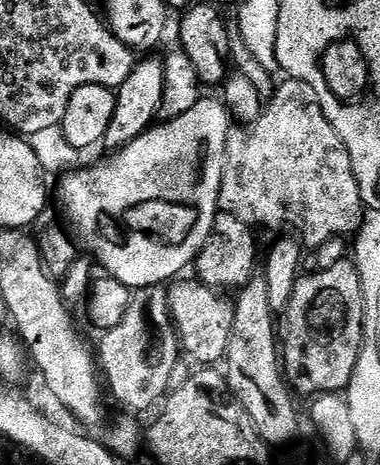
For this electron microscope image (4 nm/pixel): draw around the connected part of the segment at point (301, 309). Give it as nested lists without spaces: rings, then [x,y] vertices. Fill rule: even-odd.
[[[352,261],[337,262],[334,266],[329,266],[326,270],[321,270],[318,274],[309,274],[306,278],[301,278],[293,286],[293,291],[289,294],[289,303],[285,306],[285,315],[279,318],[279,362],[283,367],[283,378],[289,382],[301,394],[311,394],[318,396],[322,394],[334,394],[344,391],[352,383],[355,364],[361,356],[361,315],[363,313],[363,283],[357,276],[356,267]]]

